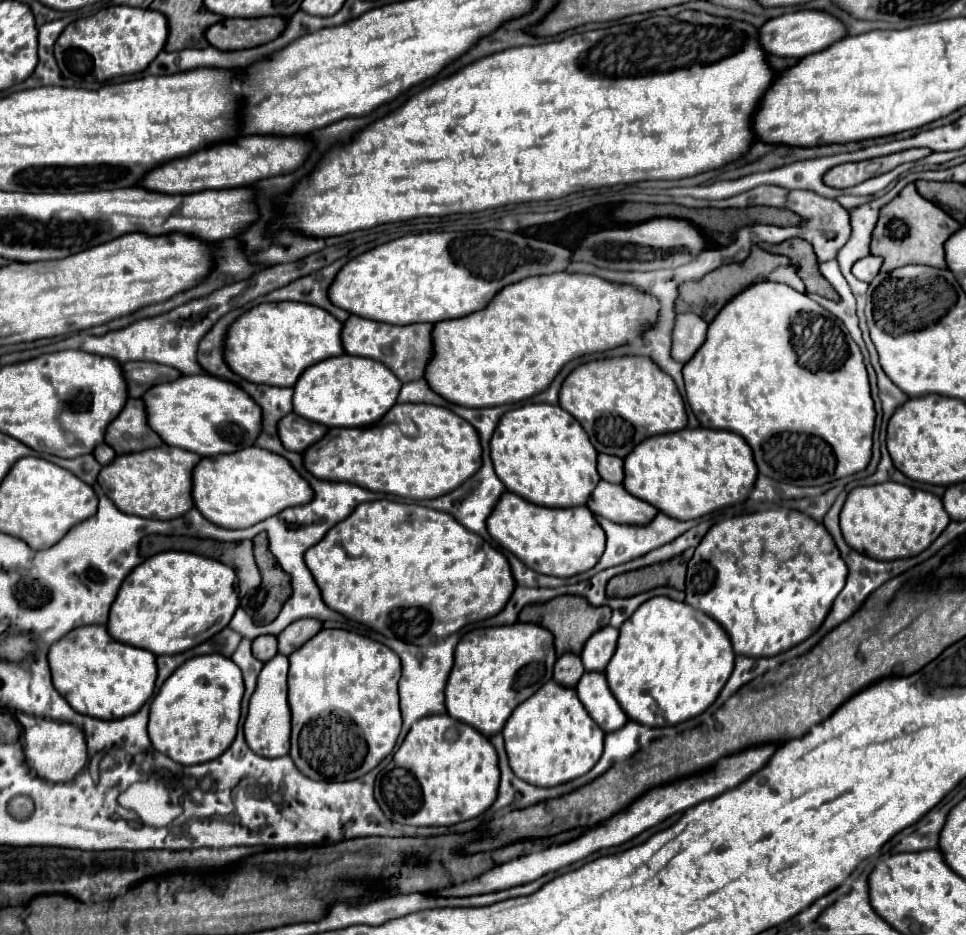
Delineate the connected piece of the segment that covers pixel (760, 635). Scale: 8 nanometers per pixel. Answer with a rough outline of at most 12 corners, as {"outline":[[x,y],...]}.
{"outline":[[790,507],[724,519],[686,603],[734,653],[772,657],[822,625],[846,563]]}

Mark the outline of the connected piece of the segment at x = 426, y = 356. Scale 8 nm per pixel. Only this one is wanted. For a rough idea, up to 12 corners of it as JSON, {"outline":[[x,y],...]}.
{"outline":[[358,315],[342,325],[348,355],[382,361],[402,383],[424,377],[432,325]]}

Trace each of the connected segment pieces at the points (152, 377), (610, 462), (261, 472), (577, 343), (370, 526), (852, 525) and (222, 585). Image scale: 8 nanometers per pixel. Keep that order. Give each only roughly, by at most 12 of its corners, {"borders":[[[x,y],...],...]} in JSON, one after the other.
{"borders":[[[124,363],[130,397],[180,377],[176,369],[148,363]],[[598,455],[604,481],[622,483],[624,463],[618,457]],[[248,447],[202,457],[194,507],[252,527],[312,499],[292,465]],[[552,273],[434,323],[426,383],[526,401],[650,327],[630,285]],[[358,505],[306,551],[330,609],[426,647],[498,615],[508,559],[450,513]],[[894,481],[852,489],[846,543],[882,561],[918,555],[950,517]],[[186,551],[138,565],[108,633],[192,649],[238,609],[232,567]]]}

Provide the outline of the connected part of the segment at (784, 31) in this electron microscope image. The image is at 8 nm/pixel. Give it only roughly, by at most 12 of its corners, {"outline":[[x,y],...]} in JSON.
{"outline":[[824,11],[766,21],[762,49],[802,59],[846,37]]}

